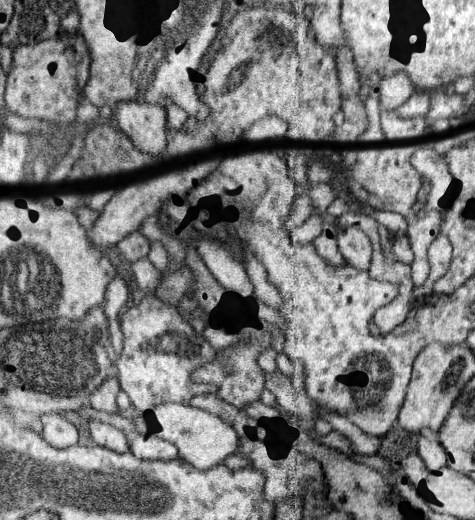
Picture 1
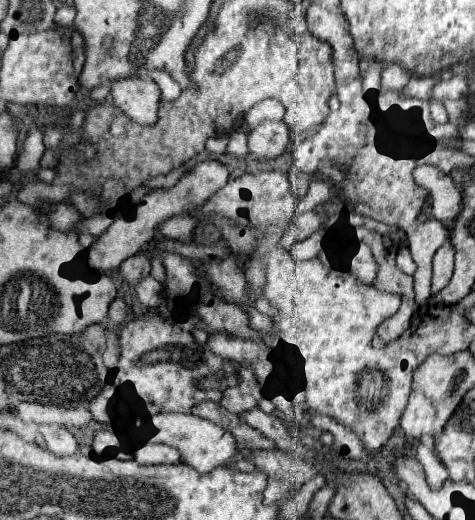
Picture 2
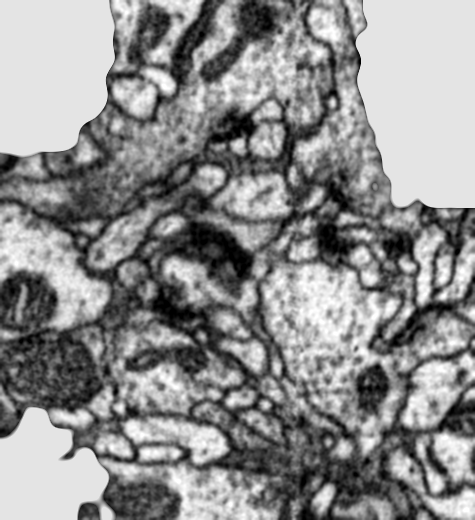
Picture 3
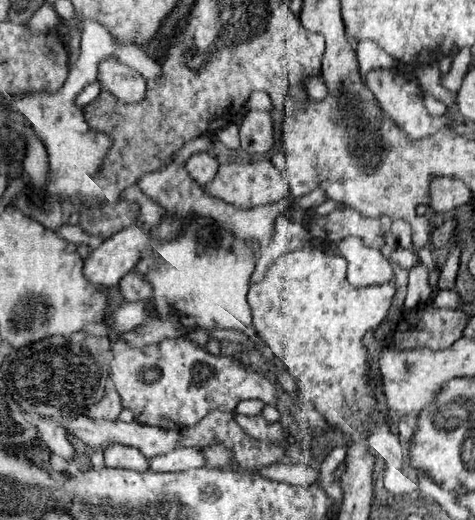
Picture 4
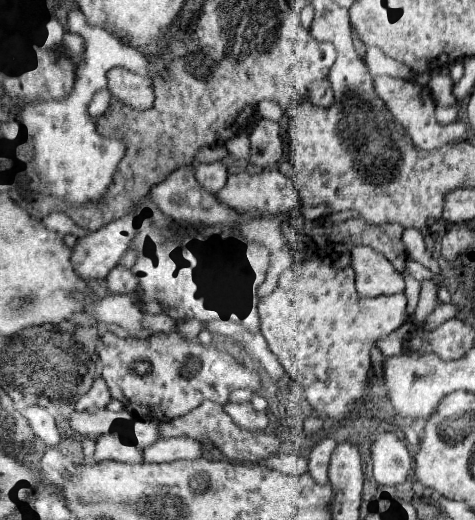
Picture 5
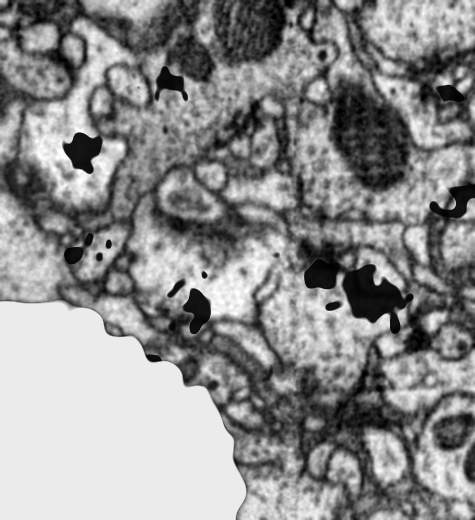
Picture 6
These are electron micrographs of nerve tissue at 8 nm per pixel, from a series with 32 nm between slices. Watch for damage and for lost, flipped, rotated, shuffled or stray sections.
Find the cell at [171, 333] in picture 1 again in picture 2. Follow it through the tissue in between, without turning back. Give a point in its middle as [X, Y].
[159, 367]

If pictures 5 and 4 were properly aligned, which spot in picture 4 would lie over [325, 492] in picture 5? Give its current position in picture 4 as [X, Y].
[334, 502]

